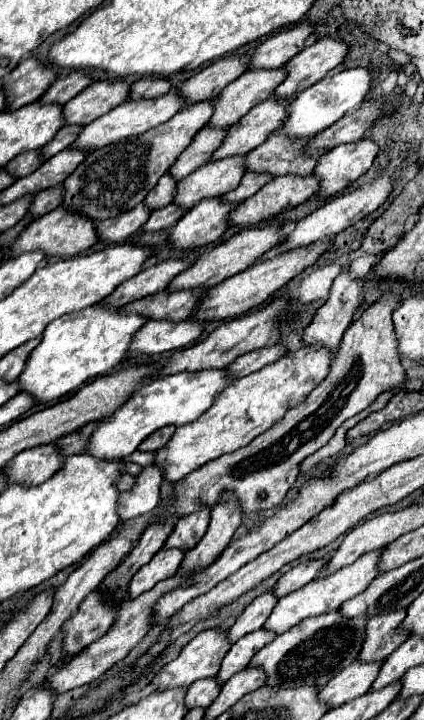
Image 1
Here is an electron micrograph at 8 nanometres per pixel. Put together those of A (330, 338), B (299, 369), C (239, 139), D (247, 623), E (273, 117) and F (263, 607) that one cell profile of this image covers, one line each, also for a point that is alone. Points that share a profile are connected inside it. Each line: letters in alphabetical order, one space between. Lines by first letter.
A
B
C E
D F

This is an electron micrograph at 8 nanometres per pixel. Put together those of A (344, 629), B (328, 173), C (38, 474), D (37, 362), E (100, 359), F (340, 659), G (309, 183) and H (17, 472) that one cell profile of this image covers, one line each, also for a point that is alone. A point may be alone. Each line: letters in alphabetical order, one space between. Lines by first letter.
A F
B
C H
D E
G

